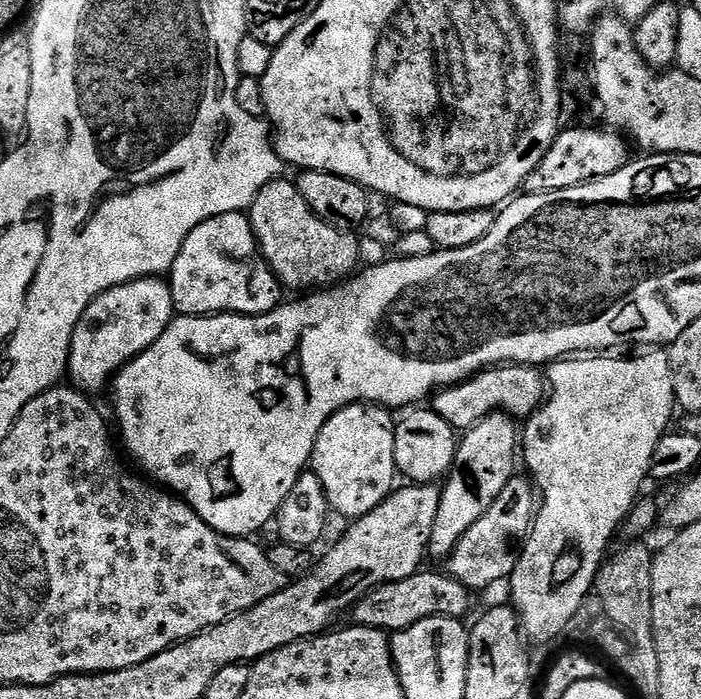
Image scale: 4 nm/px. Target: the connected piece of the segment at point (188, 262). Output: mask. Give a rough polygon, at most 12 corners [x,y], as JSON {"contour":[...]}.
{"contour":[[244,212],[182,242],[167,277],[181,316],[281,303]]}

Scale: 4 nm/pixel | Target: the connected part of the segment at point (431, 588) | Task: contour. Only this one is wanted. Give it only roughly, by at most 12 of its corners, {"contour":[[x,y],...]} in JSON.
{"contour":[[421,570],[379,584],[350,609],[358,628],[395,634],[464,618],[473,593]]}

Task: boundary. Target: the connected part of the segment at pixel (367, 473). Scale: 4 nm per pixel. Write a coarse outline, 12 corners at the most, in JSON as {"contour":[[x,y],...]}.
{"contour":[[351,404],[314,442],[310,470],[345,521],[397,487],[397,421]]}

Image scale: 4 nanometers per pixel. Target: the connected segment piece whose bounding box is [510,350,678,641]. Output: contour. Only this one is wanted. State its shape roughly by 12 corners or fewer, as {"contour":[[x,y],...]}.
{"contour":[[667,351],[547,365],[510,577],[523,635],[589,599],[678,408]]}

